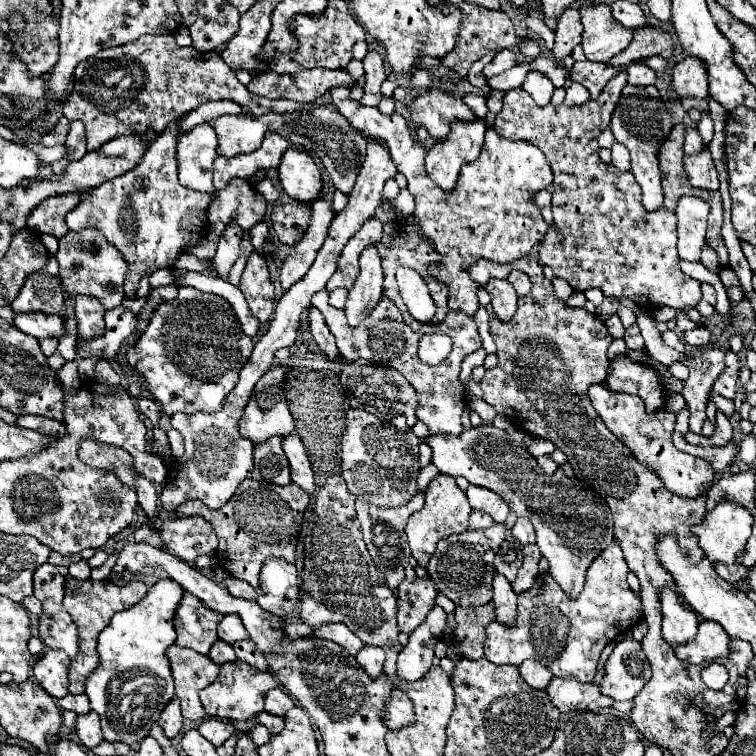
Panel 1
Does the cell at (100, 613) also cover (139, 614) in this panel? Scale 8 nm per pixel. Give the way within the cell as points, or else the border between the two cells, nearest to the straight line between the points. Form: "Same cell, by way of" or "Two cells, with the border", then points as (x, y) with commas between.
Two cells, with the border (85, 691), (84, 685), (87, 678), (98, 666), (97, 638), (99, 634), (109, 626), (111, 618), (117, 612), (122, 612), (140, 602), (148, 590)

